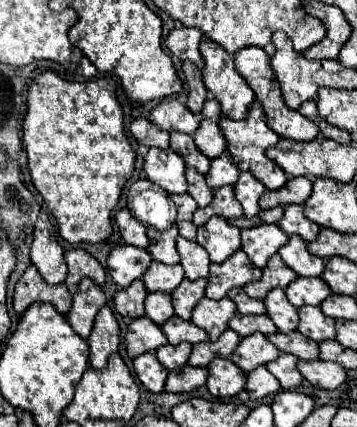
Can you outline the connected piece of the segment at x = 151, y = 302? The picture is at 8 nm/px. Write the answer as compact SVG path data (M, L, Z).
M152 292L146 296L146 316L162 326L168 318L174 316L174 306L172 306L172 296L166 292Z

